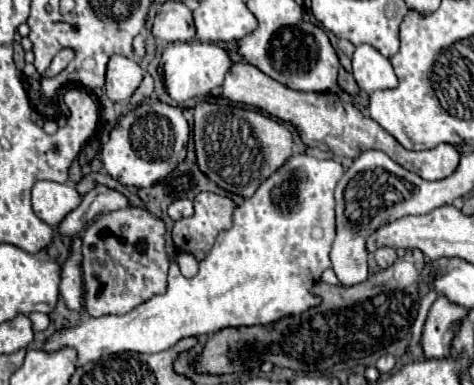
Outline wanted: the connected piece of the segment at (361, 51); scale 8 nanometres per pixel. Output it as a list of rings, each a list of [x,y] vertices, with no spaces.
[[[358,45],[352,55],[352,73],[360,89],[372,93],[378,89],[394,89],[398,85],[396,73],[386,57],[374,47]]]

